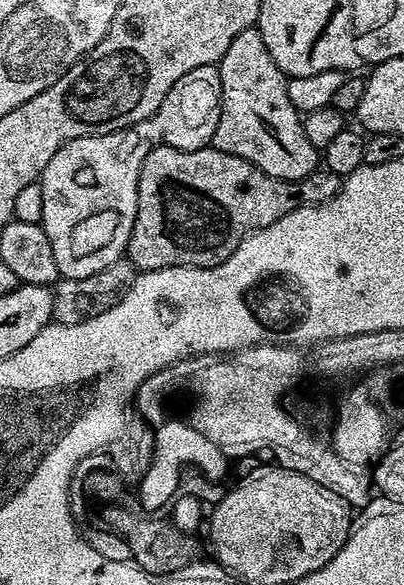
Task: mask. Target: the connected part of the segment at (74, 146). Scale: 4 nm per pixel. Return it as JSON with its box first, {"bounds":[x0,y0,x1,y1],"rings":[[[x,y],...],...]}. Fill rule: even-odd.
{"bounds":[40,65,221,278],"rings":[[[215,65],[201,66],[176,82],[152,117],[111,134],[84,136],[58,147],[56,156],[48,160],[48,168],[44,168],[40,179],[44,192],[44,216],[40,224],[48,240],[52,240],[52,252],[56,252],[56,268],[62,278],[87,278],[108,268],[108,264],[125,255],[136,220],[140,168],[148,152],[158,145],[174,147],[180,151],[205,149],[213,141],[221,111],[218,69]],[[146,130],[154,130],[154,138],[150,138]]]}

